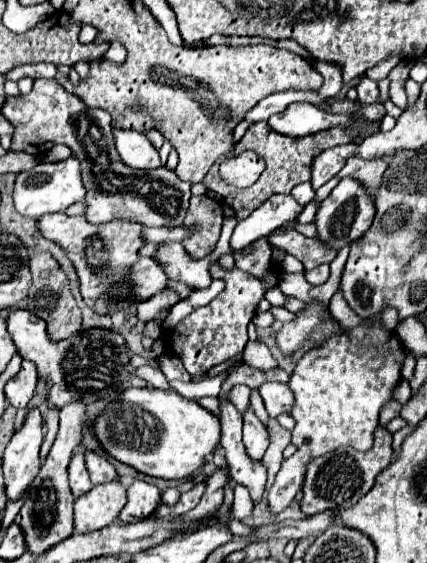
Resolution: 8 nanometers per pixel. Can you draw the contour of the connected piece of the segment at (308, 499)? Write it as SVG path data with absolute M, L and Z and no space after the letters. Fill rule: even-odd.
M378 426L374 432L374 446L368 452L360 452L354 448L338 448L334 452L328 452L314 462L310 462L306 472L306 482L302 488L302 512L306 516L324 512L324 510L346 510L354 506L364 494L370 492L374 486L376 476L392 462L392 434L384 430L384 426Z

